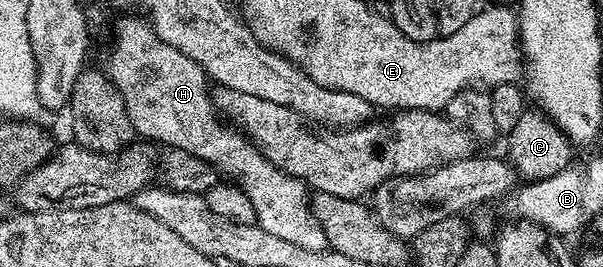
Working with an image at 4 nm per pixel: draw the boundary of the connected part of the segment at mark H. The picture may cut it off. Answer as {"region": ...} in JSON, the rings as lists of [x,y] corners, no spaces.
{"region":[[[143,16],[121,17],[124,18],[116,25],[116,42],[112,45],[112,54],[108,57],[106,72],[114,87],[121,93],[122,99],[125,100],[126,111],[135,132],[149,142],[159,143],[169,149],[190,151],[190,155],[198,155],[198,159],[206,159],[206,163],[214,166],[217,173],[231,179],[242,191],[246,191],[246,199],[250,199],[254,207],[256,224],[270,231],[270,235],[279,235],[281,239],[286,239],[298,247],[306,247],[306,251],[322,251],[328,248],[326,235],[316,222],[316,216],[312,214],[309,186],[300,178],[292,177],[278,167],[274,167],[274,163],[270,163],[270,159],[262,155],[262,151],[254,142],[248,140],[239,129],[222,120],[210,89],[208,93],[210,78],[203,67],[194,63],[190,55],[182,55],[178,47],[170,47],[170,43],[166,43],[152,30],[151,21]]]}

